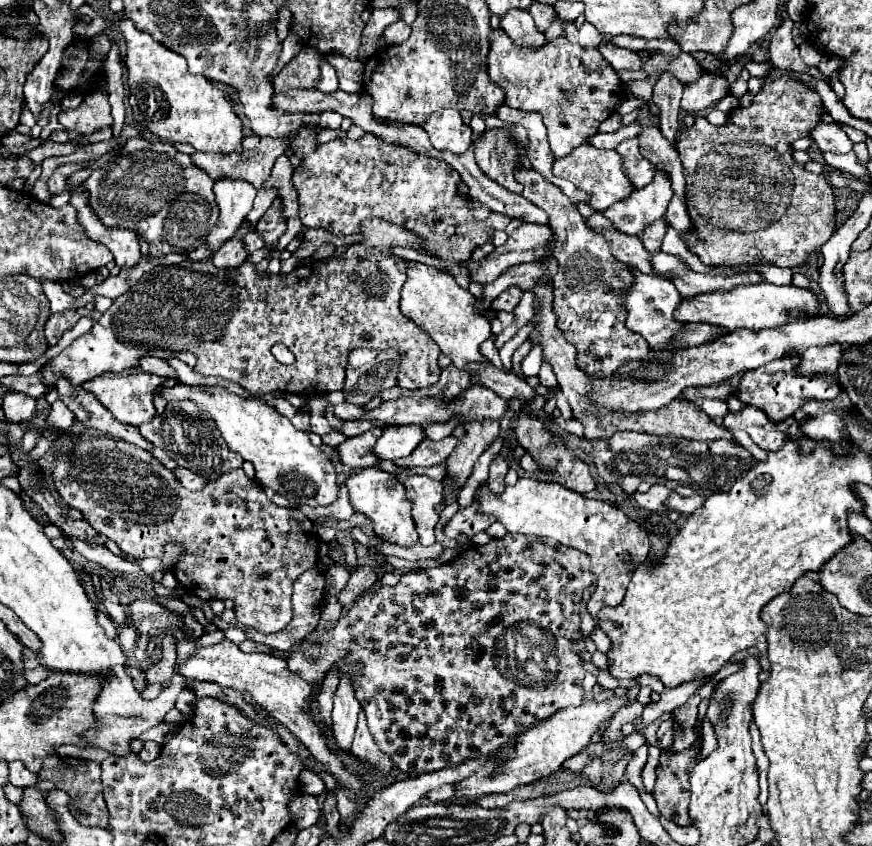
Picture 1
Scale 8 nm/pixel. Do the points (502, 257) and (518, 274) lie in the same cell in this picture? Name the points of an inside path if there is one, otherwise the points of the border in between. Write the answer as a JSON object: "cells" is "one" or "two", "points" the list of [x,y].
{"cells":"two","points":[[483,286],[487,283],[492,283],[492,280],[497,279],[502,272],[507,271],[513,265],[537,261]]}

